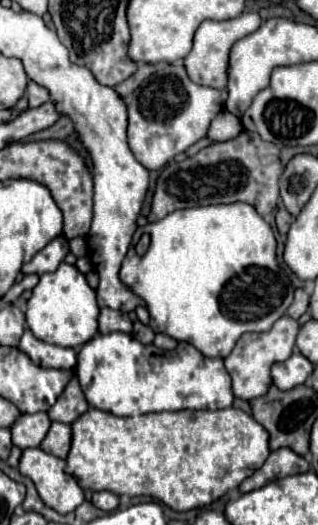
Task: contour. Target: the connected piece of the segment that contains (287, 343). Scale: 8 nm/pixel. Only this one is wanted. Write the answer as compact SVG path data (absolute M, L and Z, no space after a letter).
M282 316L270 332L252 332L252 334L244 334L234 350L224 358L224 366L228 370L228 374L232 376L232 390L236 394L236 398L242 398L242 400L250 400L250 398L258 398L262 394L266 394L266 390L270 388L272 384L272 378L270 378L270 366L274 362L282 362L286 360L290 354L292 354L292 348L294 348L294 342L296 342L296 334L298 334L298 324L296 320L292 320L290 316Z

